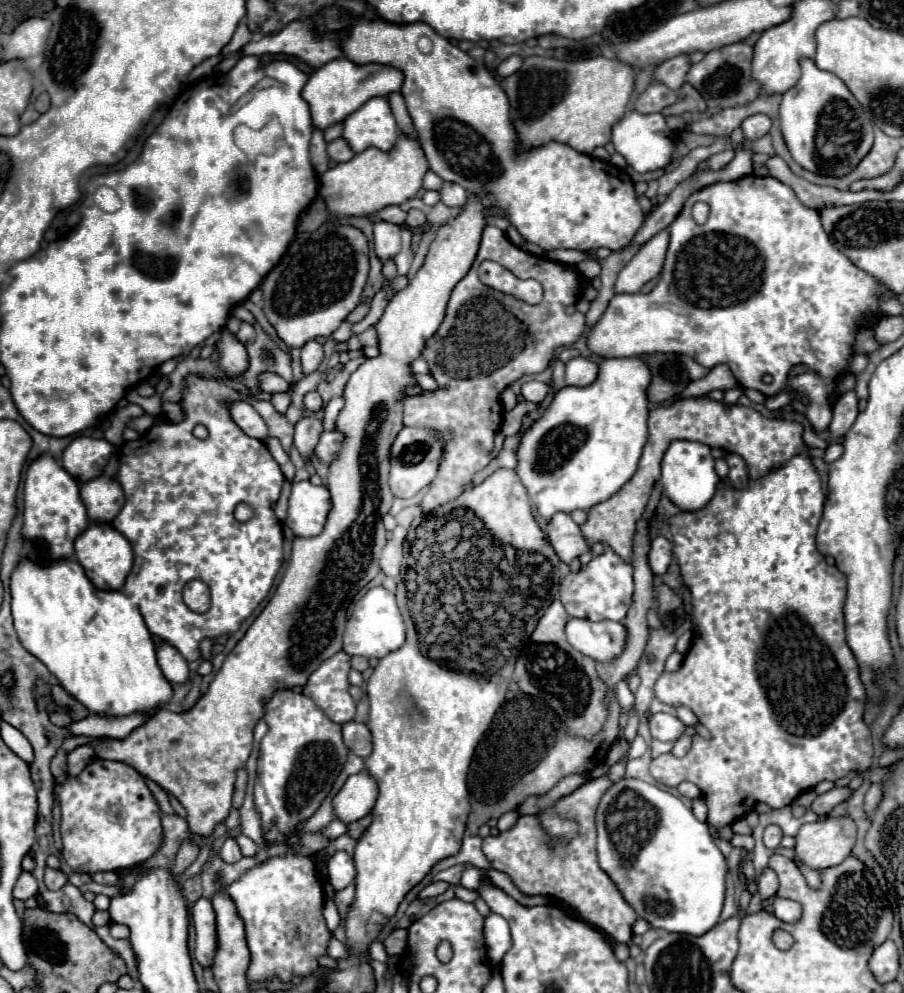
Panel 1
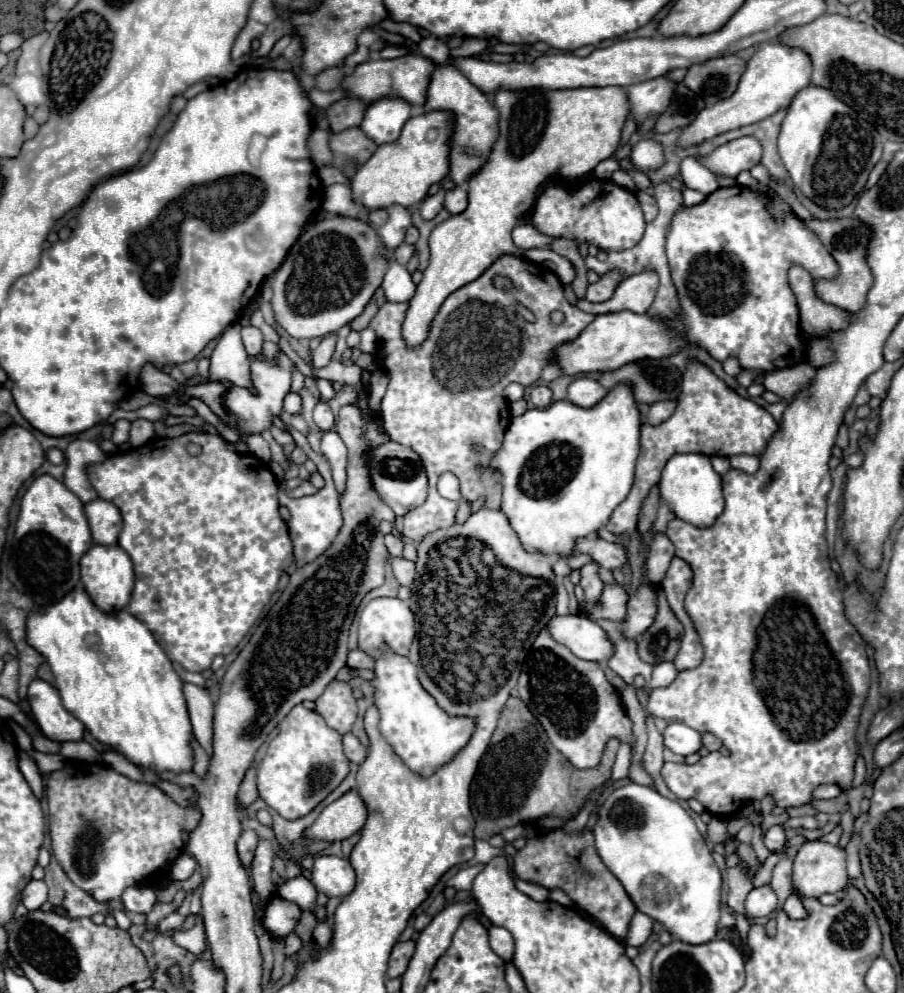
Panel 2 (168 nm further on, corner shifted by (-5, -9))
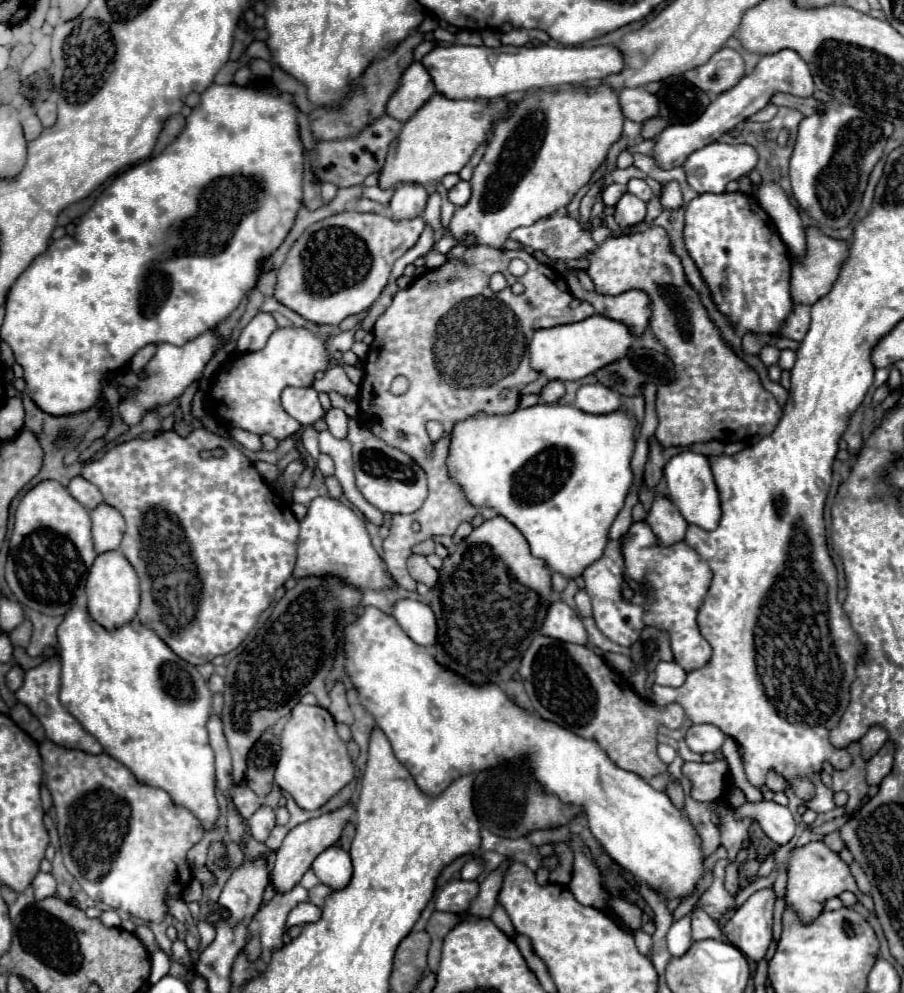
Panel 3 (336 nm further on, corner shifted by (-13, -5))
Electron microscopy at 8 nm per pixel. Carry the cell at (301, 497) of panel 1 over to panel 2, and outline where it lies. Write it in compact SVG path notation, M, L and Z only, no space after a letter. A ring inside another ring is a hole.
M287 426L287 430L291 432L293 438L301 438L301 448L303 448L303 452L309 454L309 456L313 456L317 468L323 470L323 478L325 478L325 486L323 486L317 494L313 494L313 496L303 496L303 498L297 498L297 500L295 500L295 498L289 498L283 490L279 492L279 502L281 502L283 506L287 506L289 512L291 512L289 536L291 536L291 540L293 540L293 556L295 556L297 568L301 568L301 566L313 562L317 556L321 556L321 554L333 544L333 540L337 538L337 534L339 534L339 530L341 530L341 526L343 526L343 516L341 516L339 496L337 496L337 490L335 490L335 486L333 486L331 470L329 470L327 460L325 460L321 454L317 454L317 452L311 450L311 446L309 446L309 442L307 442L307 438L305 438L303 434L291 430L289 426Z

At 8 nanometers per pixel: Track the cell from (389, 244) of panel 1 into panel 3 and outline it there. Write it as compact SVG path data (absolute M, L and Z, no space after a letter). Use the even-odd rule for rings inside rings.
M401 184L389 202L389 218L395 222L421 216L427 206L427 190L419 184Z

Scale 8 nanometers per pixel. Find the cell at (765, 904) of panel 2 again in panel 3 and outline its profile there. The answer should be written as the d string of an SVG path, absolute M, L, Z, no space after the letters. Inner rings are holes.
M763 888L755 892L741 908L737 908L733 918L725 924L725 934L729 942L755 962L765 956L771 942L773 906L773 888Z

